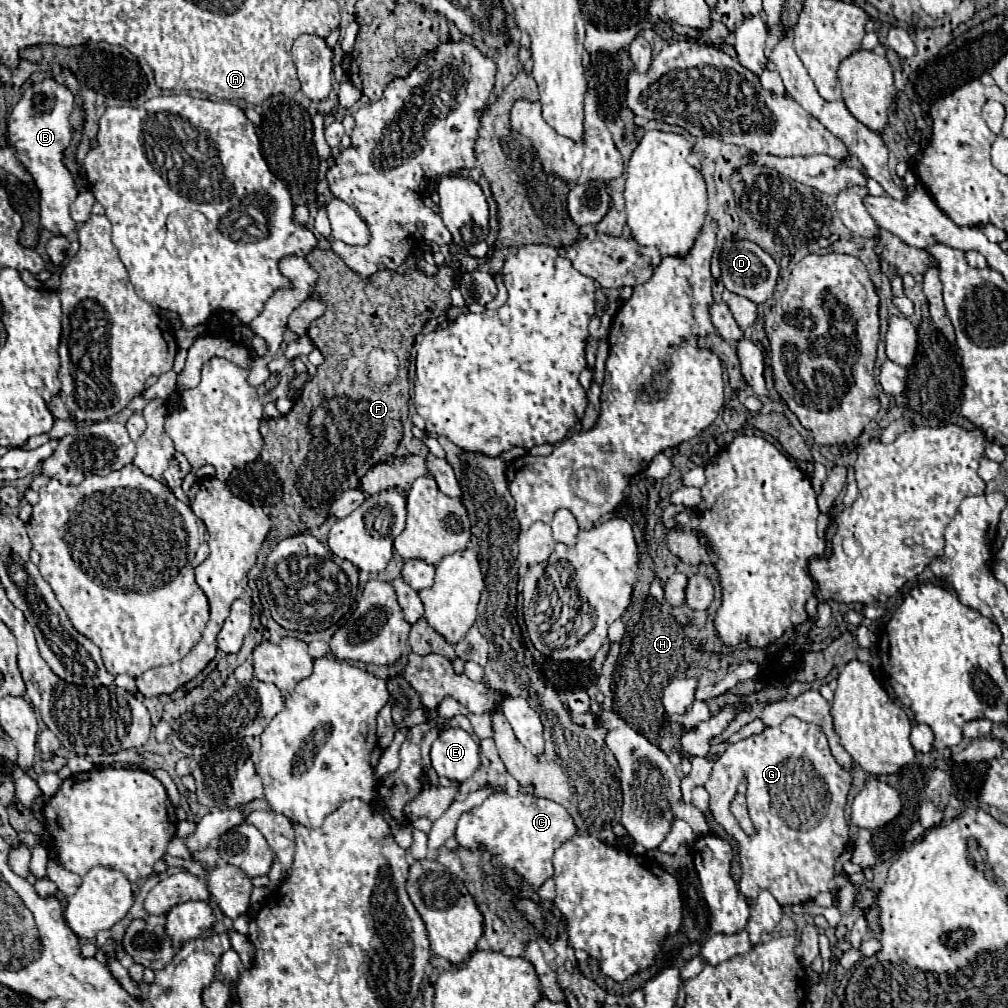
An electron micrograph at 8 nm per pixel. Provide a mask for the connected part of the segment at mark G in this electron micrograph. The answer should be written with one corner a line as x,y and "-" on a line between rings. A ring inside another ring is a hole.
787,716
775,728
765,728
761,734
729,744
727,750
715,760
705,790
711,796
711,814
715,822
739,842
739,860
743,870
739,892
745,898
755,900
761,890
769,890
781,906
809,902
821,892
831,892
835,888
835,862
843,854
849,840
849,826
845,820
849,788
851,774
835,762
823,730
817,724
799,720
797,716
-
741,778
747,780
747,808
757,832
755,836
747,836
731,812
731,800
737,794

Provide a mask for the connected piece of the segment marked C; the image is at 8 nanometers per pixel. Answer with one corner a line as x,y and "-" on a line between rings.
509,794
493,796
499,796
499,800
489,802
489,806
477,806
459,818
455,832
457,842
471,852
479,848
487,850
495,870
519,874
533,890
539,890
543,882
553,876
553,852
577,834
577,826
563,806
547,798
531,794
519,794
515,798

